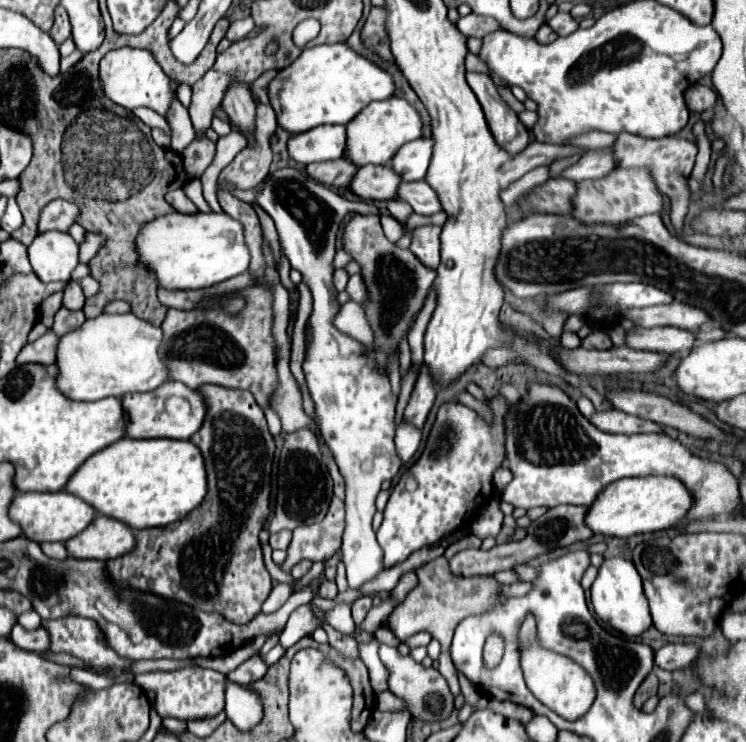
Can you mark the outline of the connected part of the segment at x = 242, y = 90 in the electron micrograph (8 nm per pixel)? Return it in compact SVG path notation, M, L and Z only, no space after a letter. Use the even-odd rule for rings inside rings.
M231 84L223 102L223 112L229 122L245 136L247 146L255 144L255 100L251 98L247 84Z

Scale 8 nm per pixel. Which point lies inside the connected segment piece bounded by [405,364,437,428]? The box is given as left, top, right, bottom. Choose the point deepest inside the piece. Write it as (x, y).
(422, 397)

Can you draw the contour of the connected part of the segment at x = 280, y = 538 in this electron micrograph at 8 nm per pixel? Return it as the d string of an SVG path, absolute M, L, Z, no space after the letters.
M281 530L277 534L271 534L269 538L271 548L279 548L279 550L287 550L289 542L291 542L291 530Z

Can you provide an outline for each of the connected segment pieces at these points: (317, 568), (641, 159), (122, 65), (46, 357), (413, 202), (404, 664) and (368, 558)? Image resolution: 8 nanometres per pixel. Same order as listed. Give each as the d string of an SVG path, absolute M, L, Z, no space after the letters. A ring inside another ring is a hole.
M324 561L313 563L311 570L303 577L303 580L299 580L299 582L297 582L293 588L295 588L295 590L299 590L299 588L303 588L307 582L310 582L312 579L319 576L323 572L323 564Z
M619 134L617 142L613 144L613 158L617 158L617 166L621 168L647 168L653 174L653 182L657 190L661 190L663 196L671 200L671 222L677 230L683 228L683 218L687 214L687 204L689 204L689 188L687 180L689 174L695 166L695 156L697 156L697 144L685 138L677 136L667 136L659 140L635 136L635 134Z
M117 48L107 52L101 60L99 76L101 76L103 94L127 110L133 110L137 106L147 106L165 116L175 94L173 82L167 78L167 74L161 70L161 66L155 62L155 58L147 50Z
M47 332L35 342L29 342L21 354L17 356L17 364L29 364L29 362L39 362L43 366L49 366L55 362L55 348L57 348L59 336L53 332Z
M425 180L401 182L401 190L397 190L395 200L407 202L413 208L413 212L425 214L425 216L431 216L431 214L441 210L441 204L439 204L435 190Z
M381 644L381 648L379 648L379 656L381 656L381 662L391 672L391 676L389 676L389 690L409 706L413 718L423 720L423 722L433 722L433 720L439 720L439 716L449 716L451 714L451 710L453 710L453 694L451 694L451 690L447 686L447 680L435 668L423 668L411 656L399 656L397 648L391 648L391 646L385 646L385 644ZM433 692L437 692L443 698L443 710L439 714L429 712L427 698Z
M283 168L271 174L271 180L257 196L257 204L275 220L281 248L289 258L291 268L303 274L303 282L313 296L313 310L307 320L309 340L305 344L303 372L321 434L335 456L341 476L345 478L347 526L341 552L349 588L359 588L383 570L381 548L371 528L375 498L381 484L391 480L403 462L393 444L397 396L393 394L389 380L381 370L377 370L377 366L373 366L373 362L369 362L369 358L365 358L365 344L337 330L333 324L341 310L337 290L333 286L333 258L337 252L339 226L347 212L377 216L381 212L375 202L349 202L295 168Z

